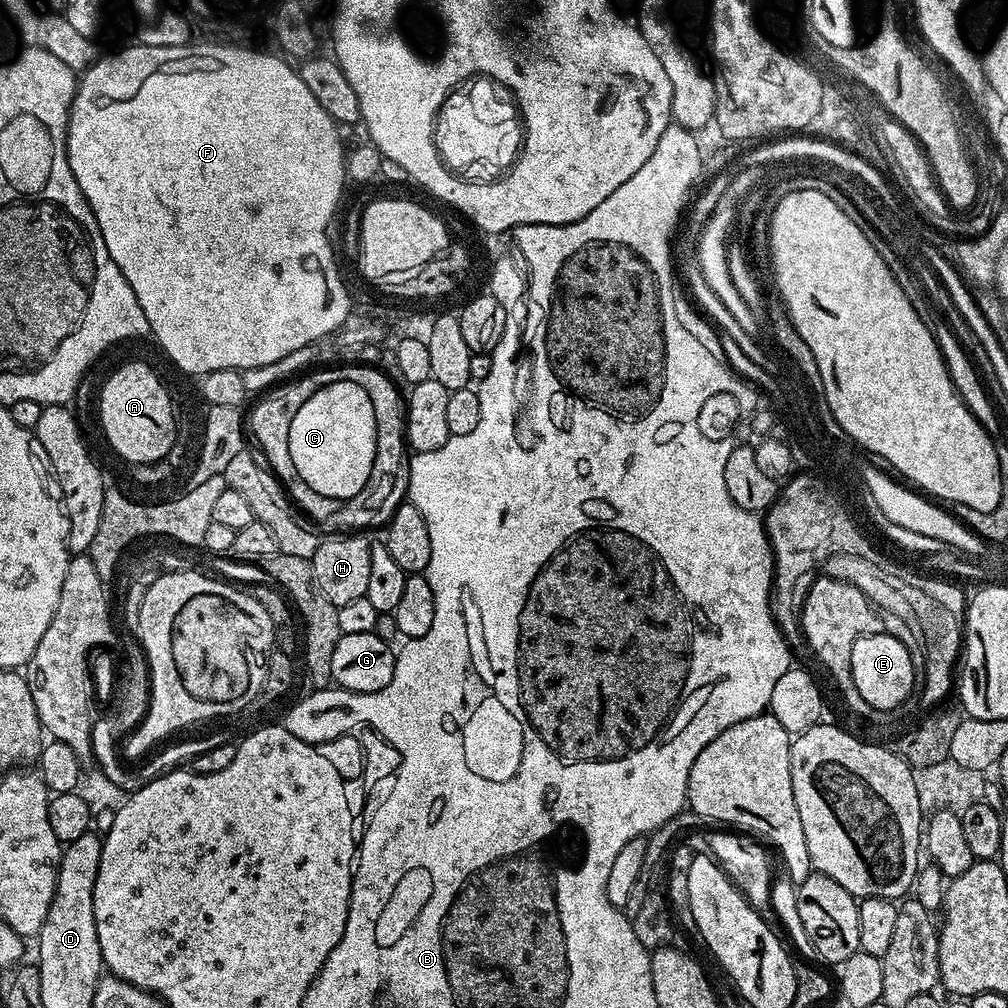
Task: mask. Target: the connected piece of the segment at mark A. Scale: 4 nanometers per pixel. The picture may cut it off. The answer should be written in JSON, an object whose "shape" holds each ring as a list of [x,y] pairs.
{"shape":[[[124,364],[104,384],[100,392],[100,424],[108,444],[129,465],[154,463],[170,450],[176,438],[178,416],[172,413],[172,400],[162,381],[148,364]]]}

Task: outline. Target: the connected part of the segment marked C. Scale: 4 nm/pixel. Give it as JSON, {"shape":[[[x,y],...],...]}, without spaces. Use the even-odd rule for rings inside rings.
{"shape":[[[339,378],[333,380],[333,384],[325,383],[318,391],[308,394],[308,404],[300,408],[296,424],[291,424],[290,427],[292,449],[289,452],[298,474],[310,489],[343,502],[348,500],[348,492],[357,496],[370,478],[376,453],[376,419],[374,406],[370,406],[370,397],[367,396],[366,390],[362,390],[362,386]]]}

